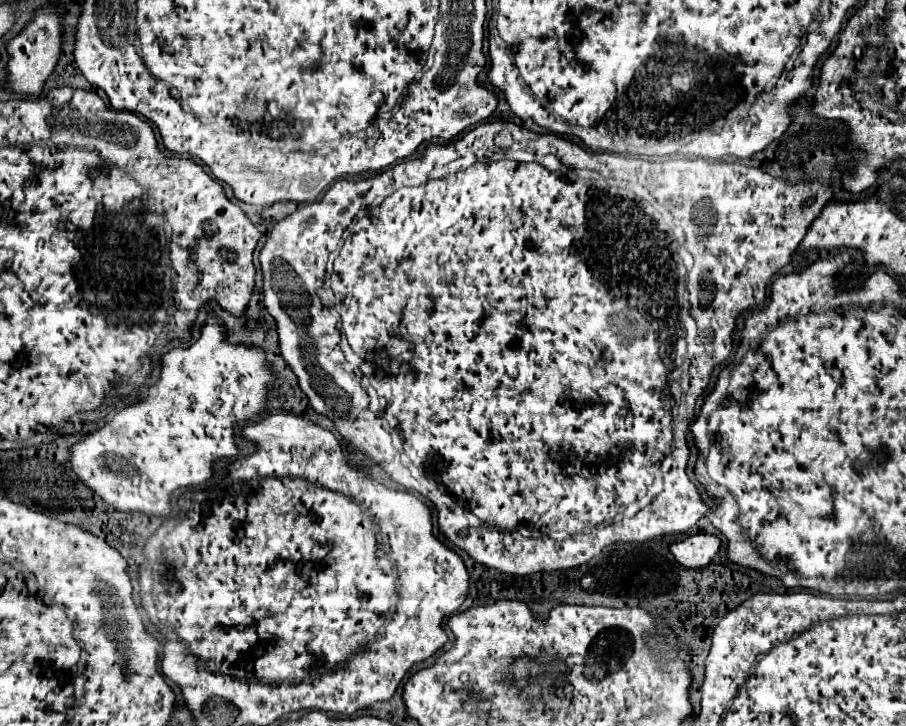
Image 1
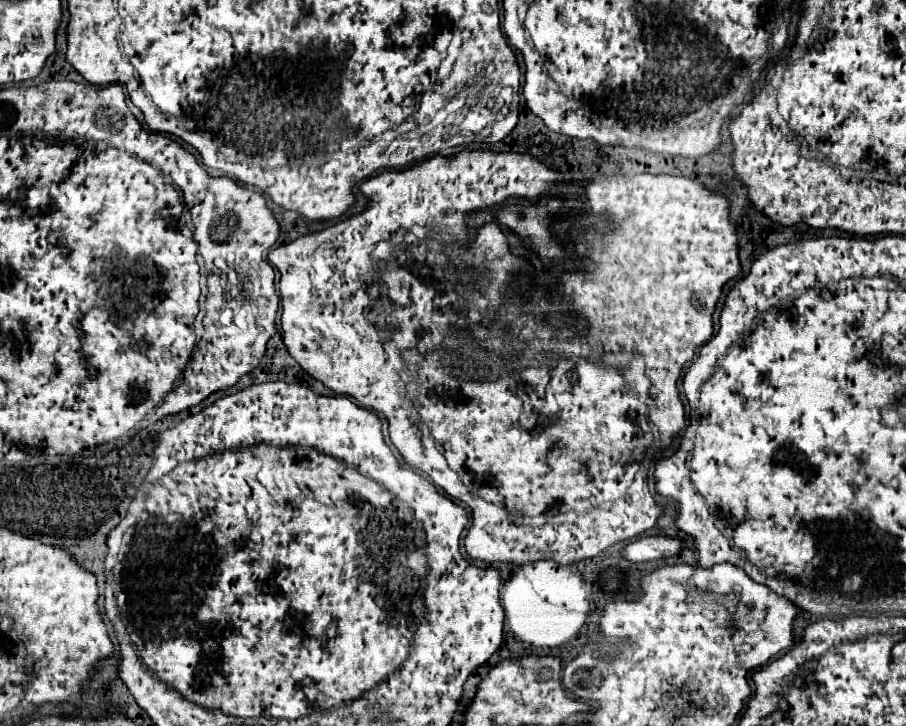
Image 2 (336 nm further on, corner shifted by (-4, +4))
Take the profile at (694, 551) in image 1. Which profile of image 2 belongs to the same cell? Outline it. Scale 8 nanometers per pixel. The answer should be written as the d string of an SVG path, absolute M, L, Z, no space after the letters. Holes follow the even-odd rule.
M643 537L637 539L621 551L621 557L633 563L643 563L643 561L657 561L665 557L673 557L681 551L683 543L679 539L671 537Z

